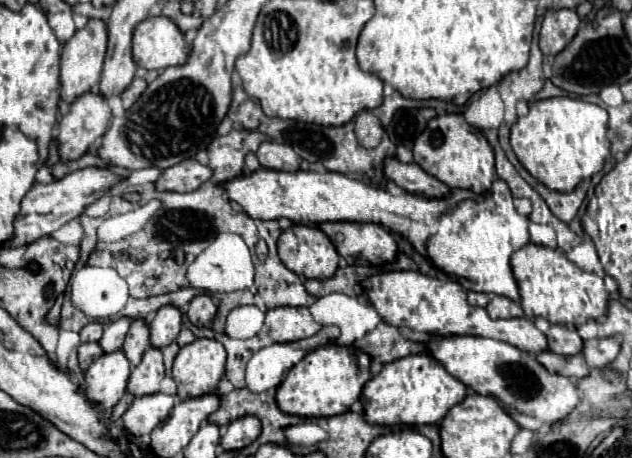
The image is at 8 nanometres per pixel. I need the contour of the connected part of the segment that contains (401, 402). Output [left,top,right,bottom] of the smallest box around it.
[361,354,467,426]

